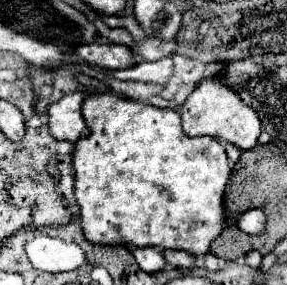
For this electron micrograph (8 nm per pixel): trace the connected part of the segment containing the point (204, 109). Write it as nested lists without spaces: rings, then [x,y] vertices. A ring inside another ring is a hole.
[[[207,78],[203,80],[185,100],[181,106],[181,126],[187,136],[211,136],[211,138],[221,138],[239,150],[251,150],[257,146],[257,138],[261,134],[261,120],[257,112],[249,106],[243,104],[243,100],[229,90],[227,86],[221,86],[217,78]]]

